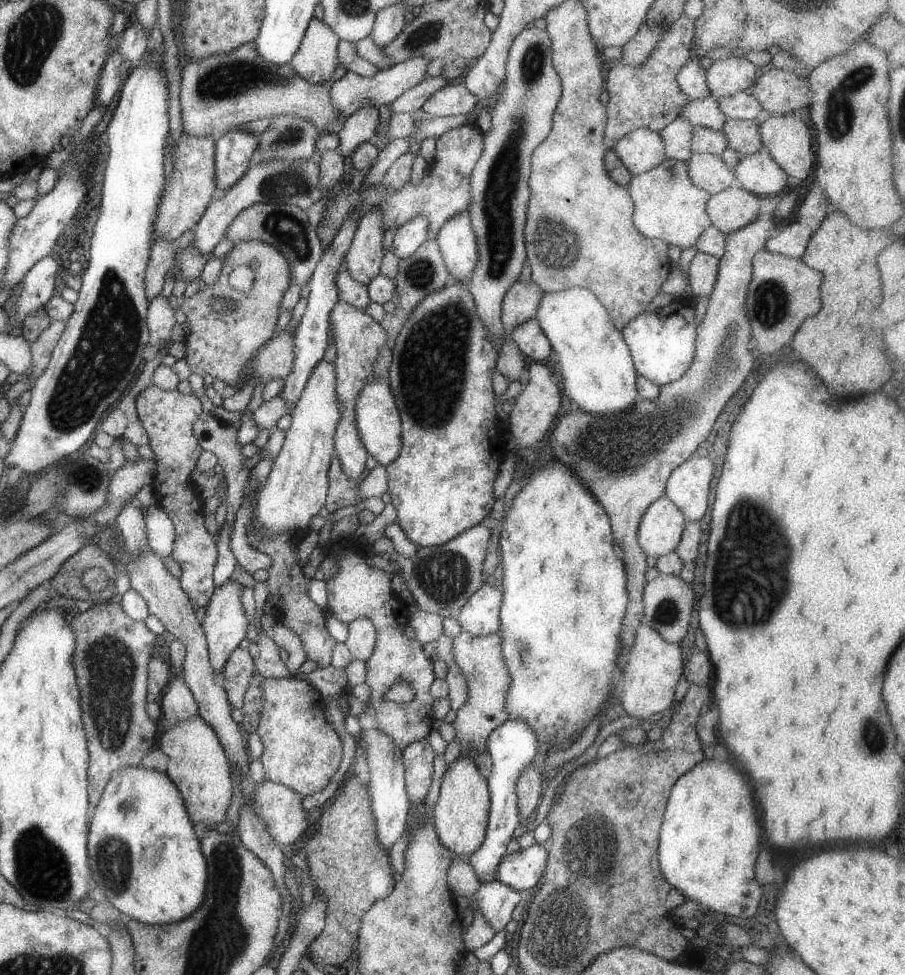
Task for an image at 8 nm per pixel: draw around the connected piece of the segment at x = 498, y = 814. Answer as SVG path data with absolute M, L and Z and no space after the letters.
M505 720L487 736L487 754L491 760L489 773L486 779L486 788L489 794L488 818L484 840L481 846L466 858L468 864L473 868L479 883L487 884L494 882L497 866L500 865L505 855L507 842L513 839L513 830L520 822L517 818L517 804L515 786L519 774L535 756L537 750L537 739L533 730L521 722L521 720Z

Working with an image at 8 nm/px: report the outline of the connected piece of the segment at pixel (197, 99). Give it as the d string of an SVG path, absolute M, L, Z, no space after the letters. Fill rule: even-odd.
M253 41L226 53L191 59L181 72L181 128L201 138L226 133L251 120L289 115L310 122L323 134L338 134L344 118L338 117L338 110L331 104L329 90L344 73L344 66L338 63L325 82L307 82L288 62L280 65L265 62L254 49Z

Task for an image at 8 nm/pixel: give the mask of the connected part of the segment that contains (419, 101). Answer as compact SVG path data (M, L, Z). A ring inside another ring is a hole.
M443 75L428 77L421 79L415 86L402 92L393 102L388 105L390 112L395 113L413 113L421 108L422 104L431 96L436 90L443 88L449 84Z

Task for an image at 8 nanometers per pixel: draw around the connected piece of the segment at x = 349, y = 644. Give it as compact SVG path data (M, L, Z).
M357 618L348 622L347 631L344 644L352 660L365 662L374 648L376 636L373 624L367 618Z

